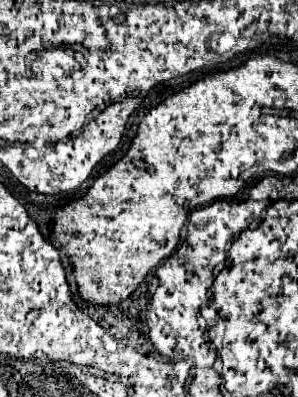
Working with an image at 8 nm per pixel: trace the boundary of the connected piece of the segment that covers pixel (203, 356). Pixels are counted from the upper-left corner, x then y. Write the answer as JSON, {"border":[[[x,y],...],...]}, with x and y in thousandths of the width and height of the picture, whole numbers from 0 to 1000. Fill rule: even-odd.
{"border":[[[688,856],[685,869],[664,869],[654,879],[654,919],[671,927],[715,924],[728,902],[728,887],[718,882],[698,859]]]}

